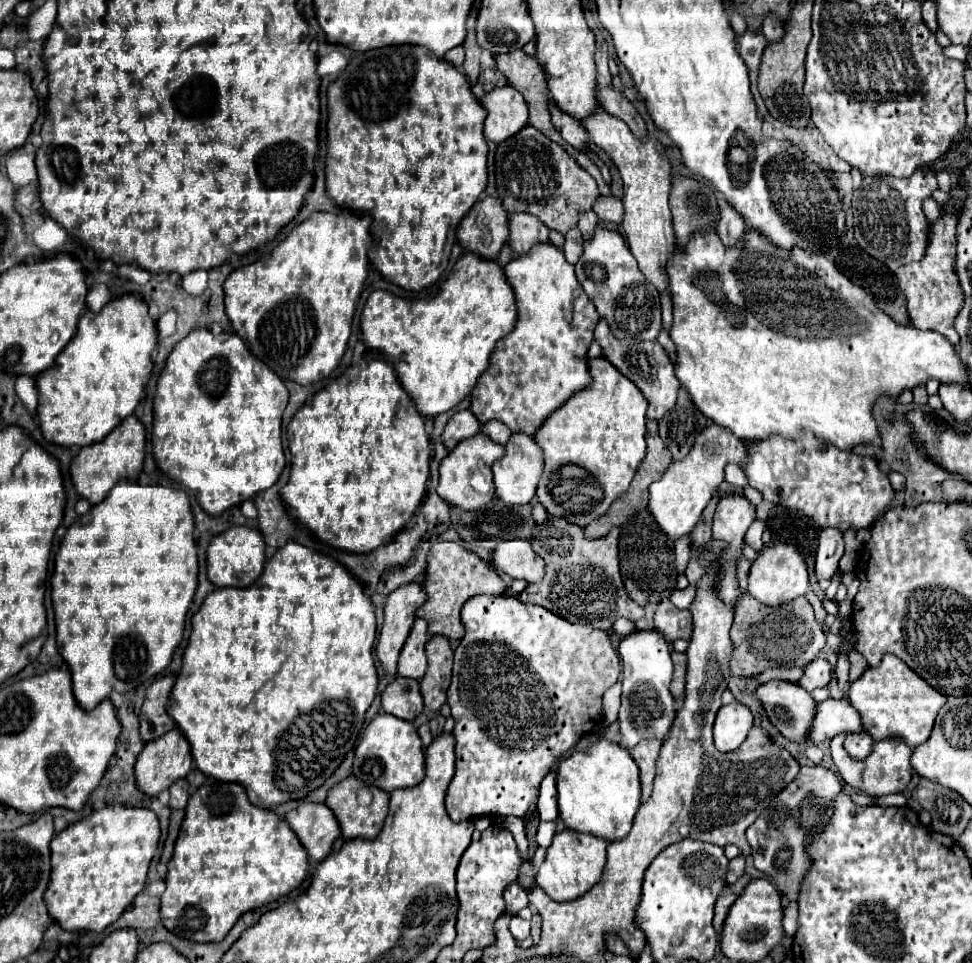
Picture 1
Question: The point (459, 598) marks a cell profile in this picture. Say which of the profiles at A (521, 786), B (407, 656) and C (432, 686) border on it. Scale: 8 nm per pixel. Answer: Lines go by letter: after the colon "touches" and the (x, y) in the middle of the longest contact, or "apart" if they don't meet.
A: touches (466, 601)
B: touches (427, 624)
C: touches (441, 635)

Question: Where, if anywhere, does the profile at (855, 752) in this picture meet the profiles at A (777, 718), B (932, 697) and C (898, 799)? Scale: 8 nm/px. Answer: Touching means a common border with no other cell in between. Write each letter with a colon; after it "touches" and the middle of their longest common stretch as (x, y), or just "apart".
A: apart
B: touches (869, 734)
C: apart

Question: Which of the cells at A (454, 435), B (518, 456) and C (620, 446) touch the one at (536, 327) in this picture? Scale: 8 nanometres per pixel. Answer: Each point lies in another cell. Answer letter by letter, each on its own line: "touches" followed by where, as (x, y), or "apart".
A: touches (475, 417)
B: touches (523, 433)
C: touches (568, 398)

